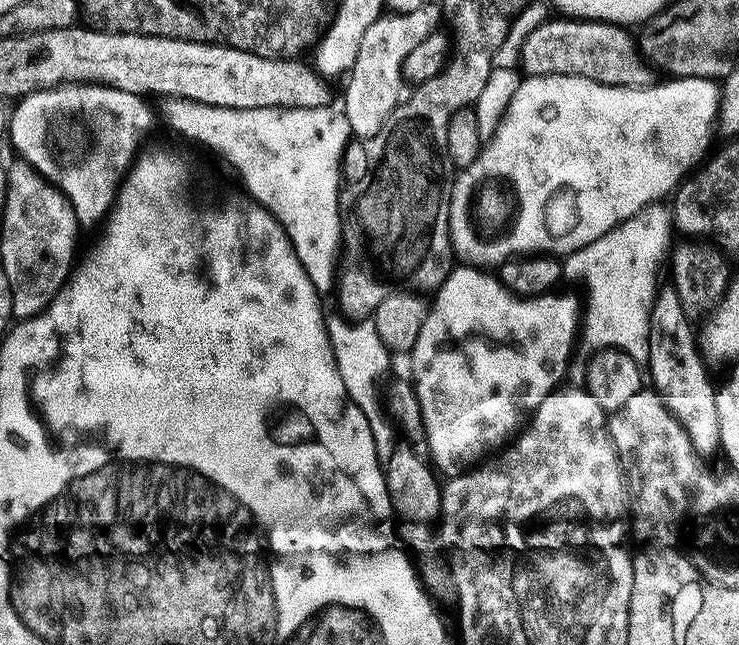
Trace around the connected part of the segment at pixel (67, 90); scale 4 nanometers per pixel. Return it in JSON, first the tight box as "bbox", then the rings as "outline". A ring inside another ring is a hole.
{"bbox":[10,83,154,224],"outline":[[[63,83],[58,88],[45,88],[42,92],[31,92],[29,96],[23,97],[19,101],[20,104],[11,111],[10,114],[10,129],[12,128],[12,144],[21,152],[23,159],[27,163],[31,164],[45,180],[54,181],[57,188],[67,196],[68,200],[72,203],[73,208],[76,209],[77,221],[83,222],[84,220],[88,224],[92,224],[95,220],[102,220],[109,212],[112,206],[116,193],[120,187],[122,179],[121,165],[128,160],[128,153],[131,151],[134,145],[141,143],[144,130],[149,126],[152,120],[152,114],[154,118],[154,112],[151,108],[148,109],[143,104],[141,97],[135,92],[123,92],[117,88],[110,88],[103,84],[66,84]]]}

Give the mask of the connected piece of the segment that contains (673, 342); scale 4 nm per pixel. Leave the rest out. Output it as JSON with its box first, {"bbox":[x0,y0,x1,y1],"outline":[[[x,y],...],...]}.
{"bbox":[646,287,721,458],"outline":[[[661,287],[652,304],[652,325],[648,328],[646,372],[652,375],[651,387],[686,434],[692,439],[697,456],[709,458],[721,447],[717,389],[704,373],[705,365],[694,341],[694,330],[684,322],[686,309],[675,287]]]}

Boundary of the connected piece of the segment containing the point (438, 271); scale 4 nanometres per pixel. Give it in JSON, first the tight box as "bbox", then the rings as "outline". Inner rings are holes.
{"bbox":[334,111,454,322],"outline":[[[395,111],[389,114],[388,121],[372,137],[353,139],[344,149],[339,193],[342,251],[338,256],[334,295],[340,303],[339,311],[353,322],[371,317],[376,307],[394,291],[404,289],[413,294],[435,293],[452,272],[454,253],[452,237],[448,234],[450,161],[446,150],[447,125],[402,118],[401,113]]]}

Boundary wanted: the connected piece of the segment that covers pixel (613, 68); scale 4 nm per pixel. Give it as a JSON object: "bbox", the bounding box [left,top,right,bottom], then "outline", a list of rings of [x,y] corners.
{"bbox":[518,19,641,88],"outline":[[[559,19],[545,20],[520,48],[518,64],[528,76],[585,76],[599,84],[619,88],[641,87],[641,49],[637,37],[635,40],[627,27],[599,20]]]}

